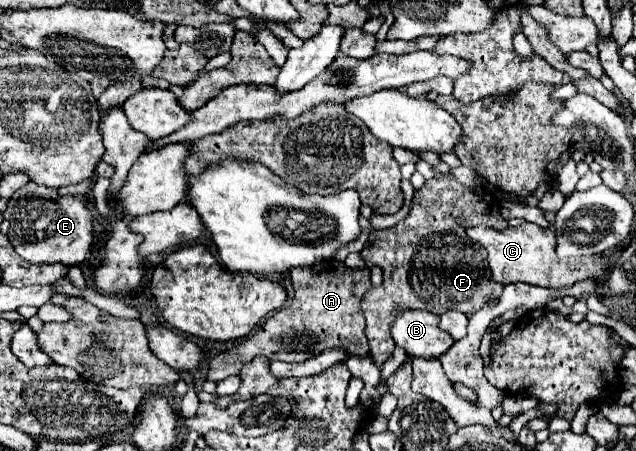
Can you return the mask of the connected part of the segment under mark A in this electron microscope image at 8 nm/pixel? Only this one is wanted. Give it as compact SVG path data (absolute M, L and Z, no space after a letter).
M331 258L305 268L291 270L293 298L283 310L271 314L251 336L227 352L217 354L207 372L207 380L219 382L231 374L237 374L243 364L255 356L269 356L269 360L301 362L325 348L349 348L355 356L367 356L369 346L365 338L365 316L359 308L361 296L371 288L369 268L351 270L343 262Z

